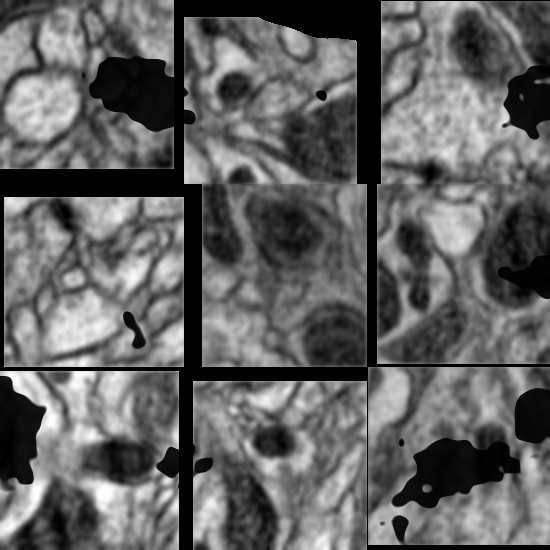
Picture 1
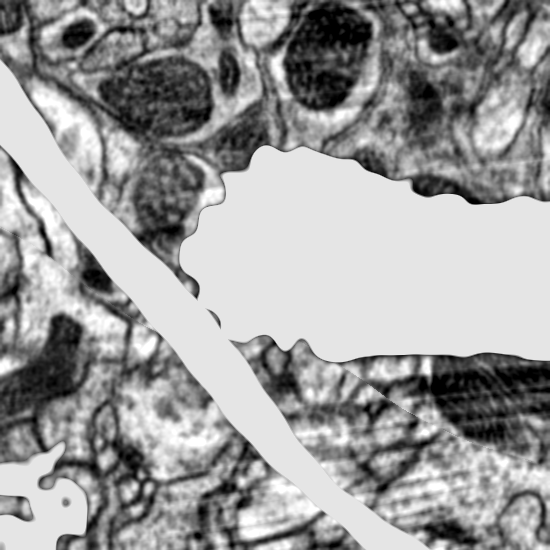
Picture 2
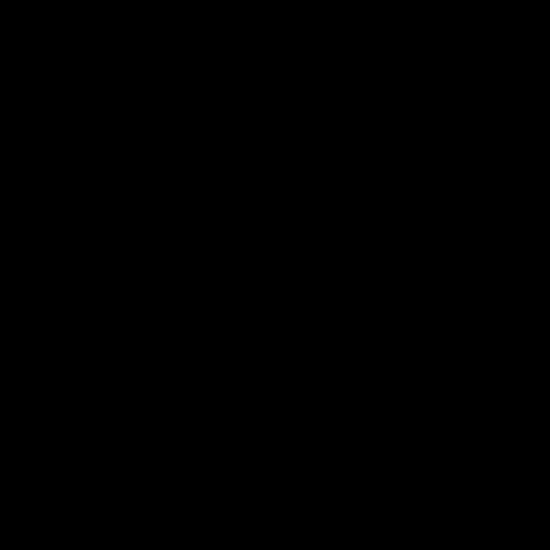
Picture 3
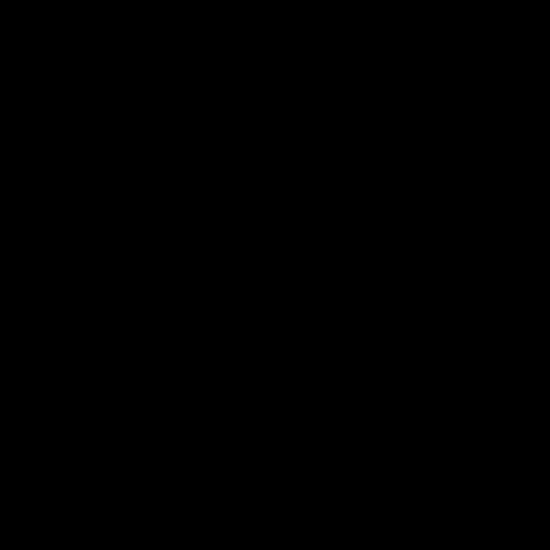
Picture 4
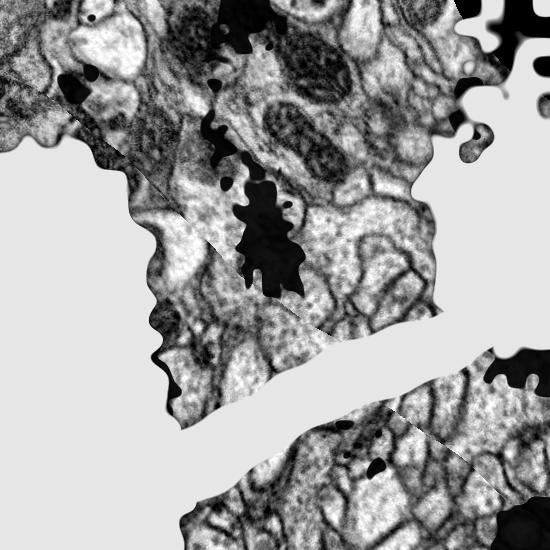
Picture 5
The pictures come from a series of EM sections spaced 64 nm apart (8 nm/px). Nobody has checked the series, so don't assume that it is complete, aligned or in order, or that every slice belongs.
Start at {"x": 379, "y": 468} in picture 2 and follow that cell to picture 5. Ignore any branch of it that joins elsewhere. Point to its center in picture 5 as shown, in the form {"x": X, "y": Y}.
{"x": 456, "y": 467}

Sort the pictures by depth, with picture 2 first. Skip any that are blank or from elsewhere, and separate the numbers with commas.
2, 1, 5

